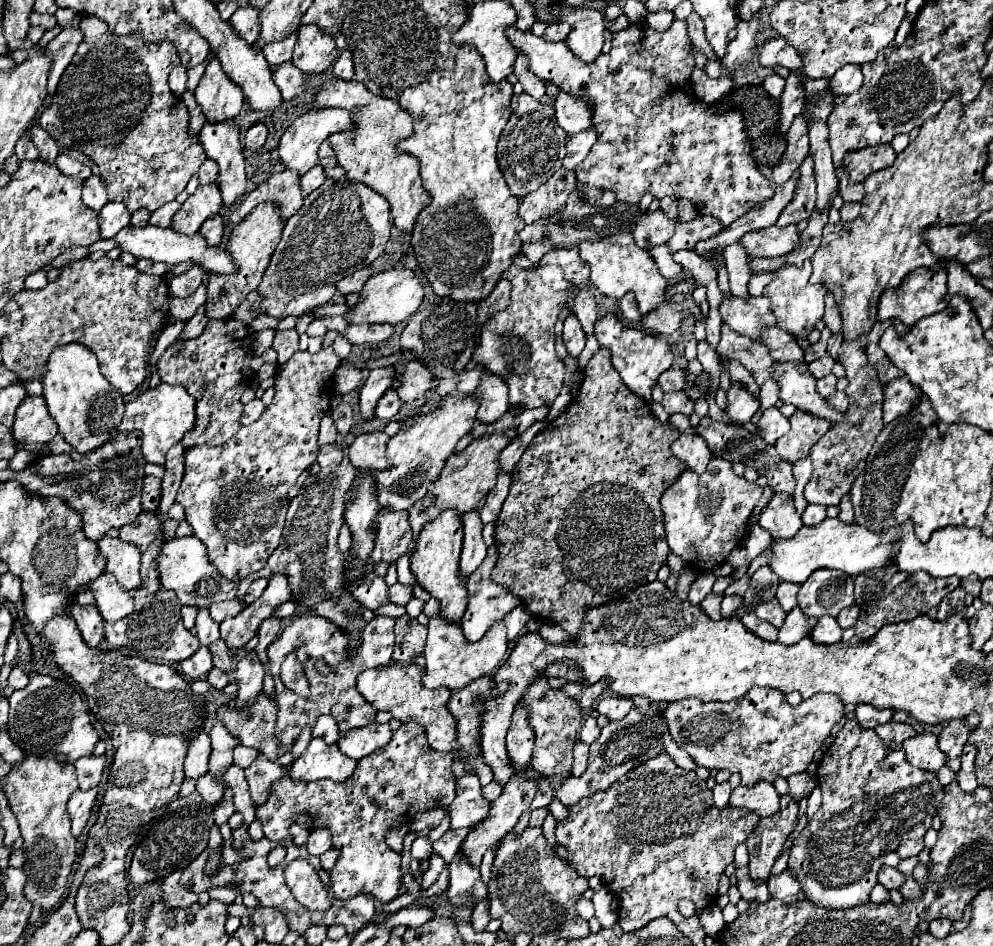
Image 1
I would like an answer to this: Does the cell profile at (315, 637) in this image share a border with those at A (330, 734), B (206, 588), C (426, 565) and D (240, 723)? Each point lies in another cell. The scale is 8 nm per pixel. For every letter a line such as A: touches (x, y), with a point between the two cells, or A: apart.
A: touches (332, 718)
B: apart
C: apart
D: touches (275, 729)

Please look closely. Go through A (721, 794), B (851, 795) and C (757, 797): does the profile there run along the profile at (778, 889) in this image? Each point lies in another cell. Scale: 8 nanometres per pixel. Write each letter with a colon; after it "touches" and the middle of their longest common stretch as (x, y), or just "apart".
A: apart
B: touches (794, 878)
C: apart

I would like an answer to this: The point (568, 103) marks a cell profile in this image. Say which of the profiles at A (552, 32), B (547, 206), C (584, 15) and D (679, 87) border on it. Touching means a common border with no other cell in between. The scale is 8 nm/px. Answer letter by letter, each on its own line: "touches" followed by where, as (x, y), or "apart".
A: apart
B: apart
C: apart
D: touches (582, 98)

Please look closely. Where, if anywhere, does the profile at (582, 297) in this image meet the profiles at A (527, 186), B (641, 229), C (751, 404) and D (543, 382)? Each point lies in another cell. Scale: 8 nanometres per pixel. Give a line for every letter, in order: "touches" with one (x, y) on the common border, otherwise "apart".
A: apart
B: apart
C: apart
D: touches (573, 298)

